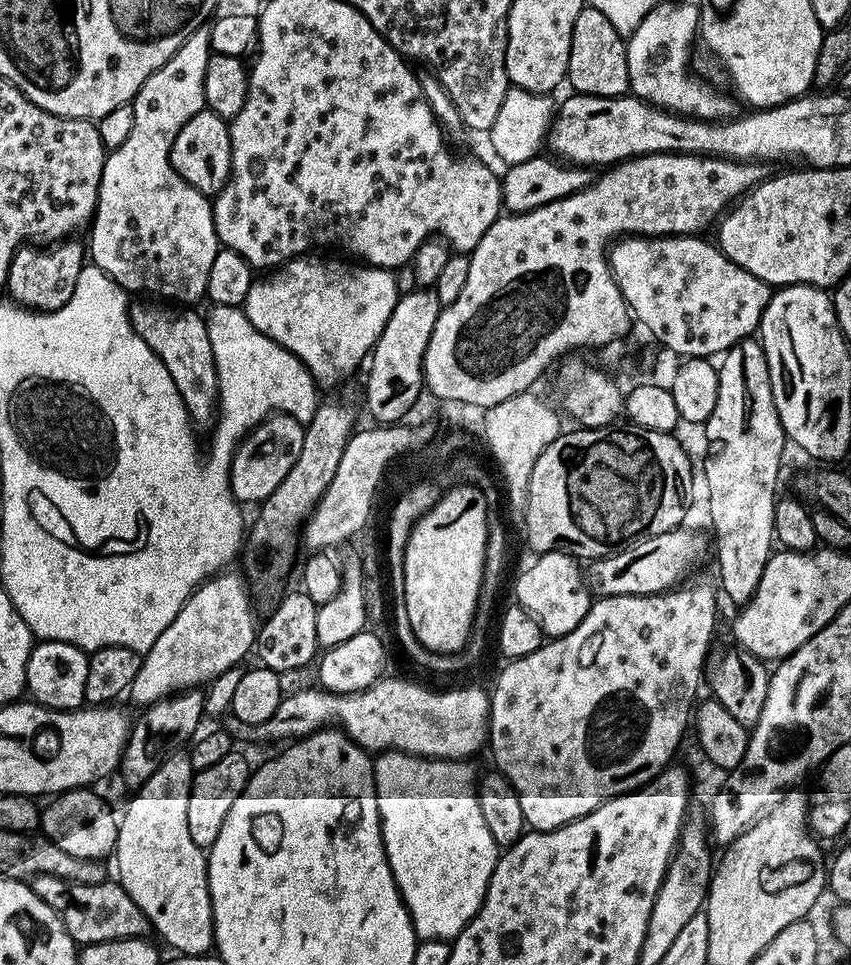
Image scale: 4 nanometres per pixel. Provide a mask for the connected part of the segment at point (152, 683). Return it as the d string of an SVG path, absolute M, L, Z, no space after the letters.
M225 570L205 580L184 603L174 622L158 634L158 642L143 653L138 678L134 678L130 689L134 703L147 706L165 696L207 685L253 651L258 627L252 613L254 600L243 575L232 571Z

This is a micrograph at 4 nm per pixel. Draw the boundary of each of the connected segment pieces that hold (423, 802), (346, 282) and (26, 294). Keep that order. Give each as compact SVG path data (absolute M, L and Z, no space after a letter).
M391 750L379 753L374 760L376 797L386 858L394 874L396 889L408 907L420 940L451 941L459 934L482 906L494 874L498 849L486 826L486 818L482 818L482 806L476 797L478 772L468 764L471 763L464 760L437 760Z
M297 258L295 260L288 260L285 264L281 264L279 268L269 271L261 278L253 279L250 286L250 294L246 294L244 303L242 305L246 318L250 318L250 322L254 325L259 332L266 334L274 342L278 342L286 350L290 350L294 355L300 359L304 365L308 368L308 373L312 376L312 379L316 381L317 385L321 389L332 388L335 384L340 384L343 380L351 378L355 372L356 367L360 363L363 365L365 361L369 359L372 347L378 342L378 338L382 334L382 330L386 326L386 322L390 318L390 314L394 314L394 306L396 301L400 299L402 295L402 288L396 285L395 271L387 268L374 268L371 266L365 266L360 262L348 262L352 264L343 264L340 260L308 260L312 258Z
M79 239L61 240L51 246L22 246L14 254L8 271L7 295L33 312L53 312L74 294L74 286L78 286L78 274L86 267L86 248L79 244Z

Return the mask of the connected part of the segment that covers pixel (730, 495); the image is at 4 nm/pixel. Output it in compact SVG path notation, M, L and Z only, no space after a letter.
M752 338L741 340L728 349L721 359L718 371L718 402L715 403L714 411L704 425L704 478L708 488L708 512L716 536L716 560L720 578L718 584L721 593L725 593L735 606L743 606L756 593L766 562L774 550L774 506L778 498L776 484L786 437L781 419L778 418L777 406L774 405L764 348L759 341Z

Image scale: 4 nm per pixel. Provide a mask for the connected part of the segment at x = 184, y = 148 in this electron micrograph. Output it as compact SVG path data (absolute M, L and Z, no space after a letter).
M206 106L198 114L178 130L178 138L174 138L174 146L170 150L170 162L174 170L194 190L202 195L215 198L227 186L232 175L232 143L228 133L229 121L223 120Z

